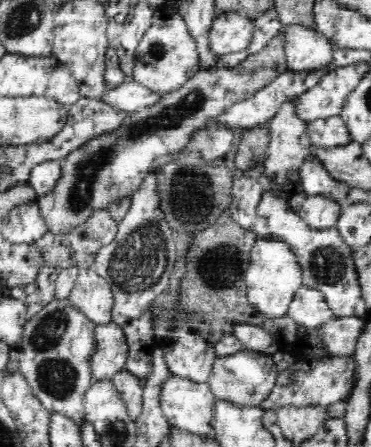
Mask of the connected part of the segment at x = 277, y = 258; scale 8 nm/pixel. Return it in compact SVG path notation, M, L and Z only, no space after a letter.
M261 239L251 249L251 263L244 280L247 286L246 299L250 307L269 321L281 320L289 315L295 294L304 285L302 269L289 245L279 241L262 241Z

